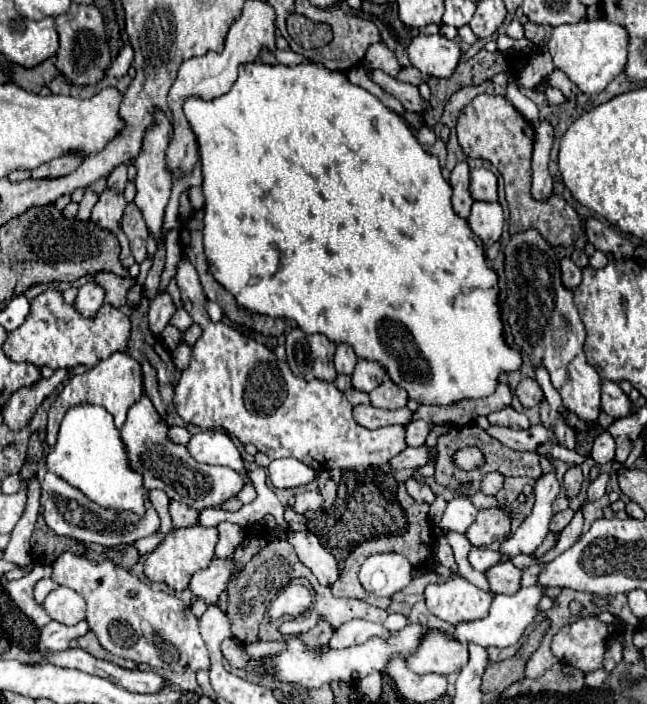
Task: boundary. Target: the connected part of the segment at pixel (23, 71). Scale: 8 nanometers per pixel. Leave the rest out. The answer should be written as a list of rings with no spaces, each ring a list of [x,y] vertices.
[[[56,56],[44,60],[42,64],[34,66],[34,68],[24,68],[24,66],[10,66],[12,72],[12,80],[28,90],[28,92],[34,92],[34,94],[40,94],[40,88],[50,84],[52,78],[58,76],[58,68],[56,68]]]

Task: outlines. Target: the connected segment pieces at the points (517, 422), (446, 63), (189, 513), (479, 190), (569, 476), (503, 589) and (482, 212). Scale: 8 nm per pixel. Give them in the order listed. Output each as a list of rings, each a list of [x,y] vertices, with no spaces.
[[[506,406],[498,412],[488,414],[488,422],[490,424],[498,424],[498,426],[508,426],[512,430],[524,430],[528,428],[528,418],[522,412],[516,412],[512,406]]]
[[[440,34],[416,36],[408,46],[408,58],[422,74],[436,78],[450,78],[456,72],[462,50],[454,40]]]
[[[172,500],[170,502],[170,516],[172,516],[172,522],[176,528],[182,528],[182,526],[194,526],[198,524],[198,516],[200,512],[182,504],[182,502],[176,502]]]
[[[478,168],[470,172],[470,194],[474,200],[498,200],[498,192],[496,192],[496,176],[486,170],[486,168]]]
[[[570,466],[564,474],[564,492],[568,498],[574,498],[578,496],[578,484],[582,484],[582,474],[578,474],[582,470],[578,470],[578,466]]]
[[[502,562],[486,570],[486,580],[490,584],[490,592],[494,594],[514,594],[520,588],[522,570],[512,562]]]
[[[474,202],[472,214],[468,216],[468,226],[484,246],[498,242],[504,228],[502,206],[498,202]]]

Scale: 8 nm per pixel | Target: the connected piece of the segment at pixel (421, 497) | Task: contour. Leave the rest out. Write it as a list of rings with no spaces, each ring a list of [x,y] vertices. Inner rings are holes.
[[[410,478],[408,482],[406,482],[406,488],[408,488],[408,494],[416,500],[416,502],[428,502],[428,504],[432,504],[434,502],[434,492],[430,490],[430,486],[426,484],[426,482],[422,482],[422,480],[416,480],[416,478]]]

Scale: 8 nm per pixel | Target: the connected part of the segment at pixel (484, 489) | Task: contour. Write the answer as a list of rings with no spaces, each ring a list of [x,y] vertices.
[[[498,472],[486,474],[486,476],[482,478],[482,482],[480,482],[480,492],[482,492],[482,494],[488,494],[488,496],[494,496],[494,494],[502,488],[502,480],[504,480],[504,476],[498,474]]]

